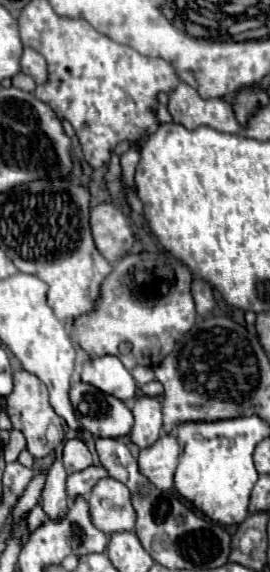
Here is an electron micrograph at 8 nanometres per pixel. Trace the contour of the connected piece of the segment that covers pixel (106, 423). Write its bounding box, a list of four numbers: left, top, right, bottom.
[69,382,133,438]

